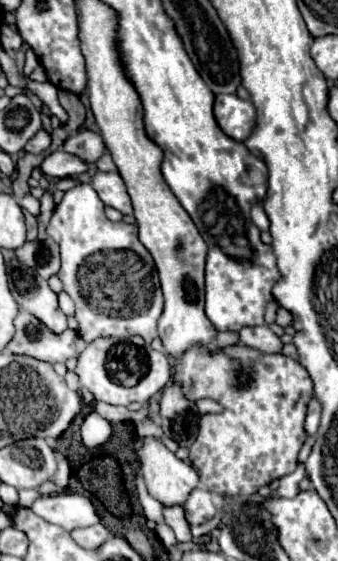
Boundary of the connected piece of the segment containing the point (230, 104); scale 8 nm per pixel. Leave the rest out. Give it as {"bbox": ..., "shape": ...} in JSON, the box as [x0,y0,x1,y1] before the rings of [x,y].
{"bbox":[214,95,256,141],"shape":[[[216,95],[214,115],[220,129],[234,141],[244,141],[254,131],[256,109],[252,101],[244,101],[238,95]]]}

